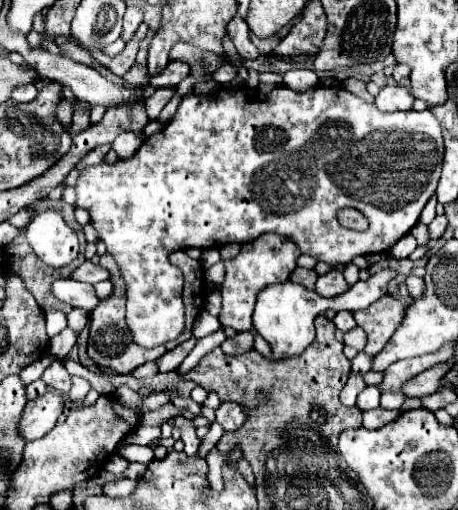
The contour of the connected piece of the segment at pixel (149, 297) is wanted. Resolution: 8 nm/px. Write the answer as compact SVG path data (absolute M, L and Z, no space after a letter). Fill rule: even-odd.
M279 86L269 94L251 88L239 88L239 92L223 88L213 92L213 96L183 96L167 128L149 136L129 160L87 166L75 184L75 206L91 214L91 224L121 268L127 282L125 320L133 340L143 348L153 348L175 340L185 320L181 302L184 277L177 267L169 267L167 260L171 252L185 248L221 248L227 242L247 244L265 232L293 236L301 254L311 254L331 266L351 262L359 254L387 252L417 224L423 206L435 194L441 162L441 124L431 110L385 114L339 86L317 86L307 92ZM127 192L133 210L131 222L127 220ZM345 206L361 210L369 220L369 230L355 232L339 226L337 210ZM141 208L147 210L145 220L139 216Z

